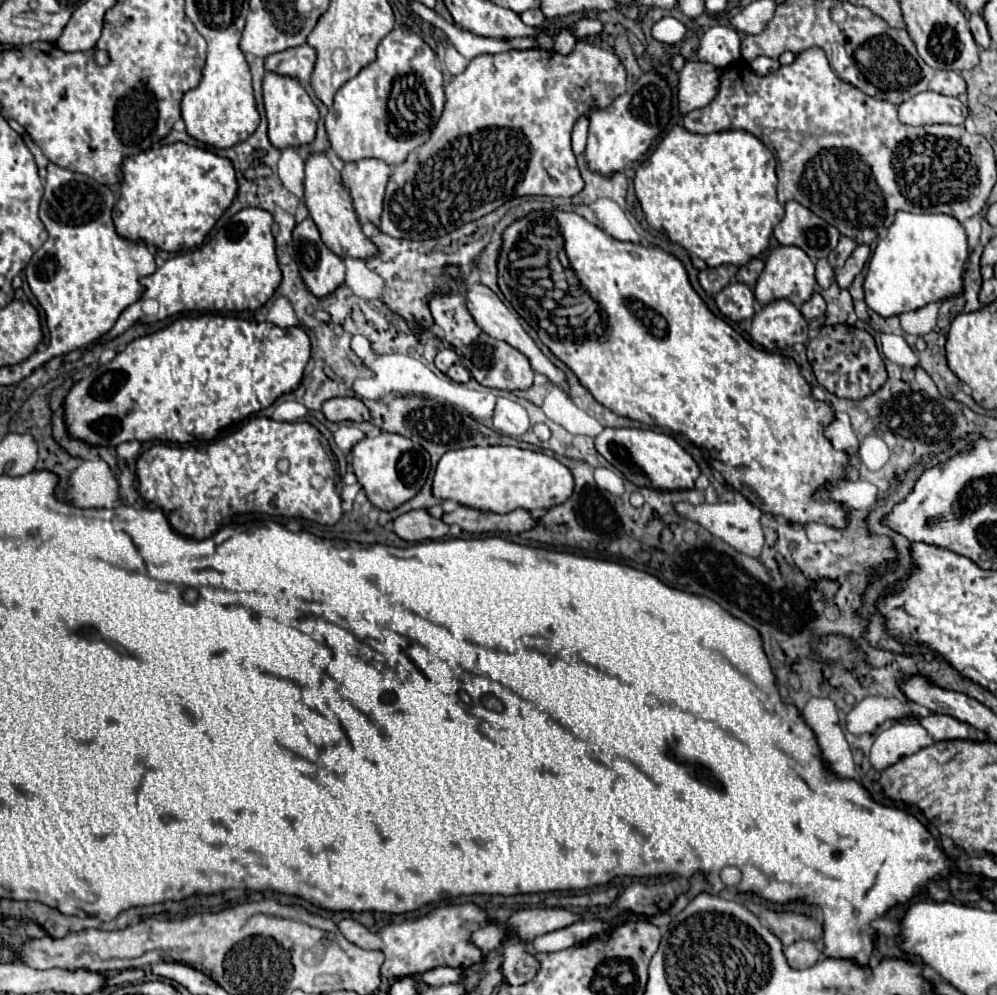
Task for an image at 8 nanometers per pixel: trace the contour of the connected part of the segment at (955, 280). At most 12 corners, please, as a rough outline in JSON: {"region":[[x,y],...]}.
{"region":[[897,212],[865,302],[899,316],[963,290],[967,234]]}

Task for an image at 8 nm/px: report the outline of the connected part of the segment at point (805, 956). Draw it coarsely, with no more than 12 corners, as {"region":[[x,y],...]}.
{"region":[[799,940],[785,948],[791,968],[819,960],[815,942]]}

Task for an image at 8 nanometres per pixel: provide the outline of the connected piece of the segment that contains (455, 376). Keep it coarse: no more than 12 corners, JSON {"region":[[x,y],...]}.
{"region":[[453,364],[447,376],[453,382],[469,382],[471,376],[461,364]]}

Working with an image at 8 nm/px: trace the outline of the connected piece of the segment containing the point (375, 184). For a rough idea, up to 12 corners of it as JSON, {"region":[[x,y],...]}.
{"region":[[379,158],[341,170],[359,222],[377,224],[391,166]]}

